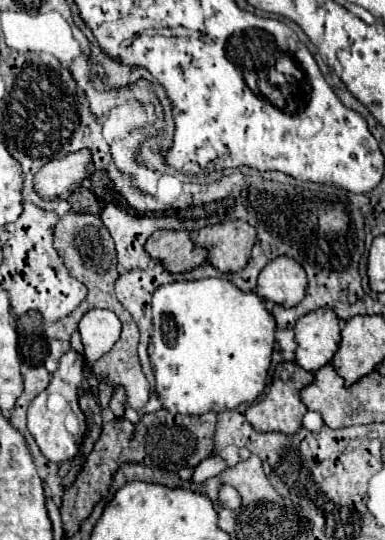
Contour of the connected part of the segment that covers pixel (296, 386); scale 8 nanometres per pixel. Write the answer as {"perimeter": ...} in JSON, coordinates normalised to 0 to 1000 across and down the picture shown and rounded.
{"perimeter":[[[725,672],[709,691],[709,709],[704,709],[694,731],[668,739],[642,757],[642,780],[652,783],[652,791],[678,802],[704,802],[704,798],[725,798],[725,802],[745,802],[745,806],[771,802],[771,794],[782,791],[782,776],[797,765],[797,754],[777,739],[777,724],[787,717],[797,717],[808,706],[813,706],[813,694],[792,683],[782,683],[777,676]]]}

